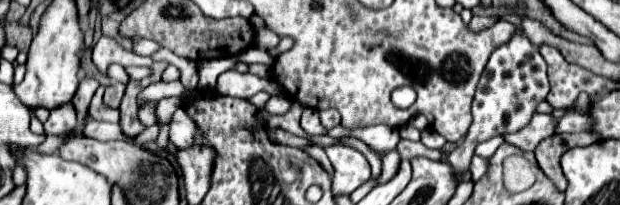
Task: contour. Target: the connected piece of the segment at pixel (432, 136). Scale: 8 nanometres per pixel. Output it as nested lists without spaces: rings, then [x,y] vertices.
[[[429,128],[421,132],[421,142],[431,149],[441,149],[442,145],[446,143],[444,137],[433,130],[429,131]]]

